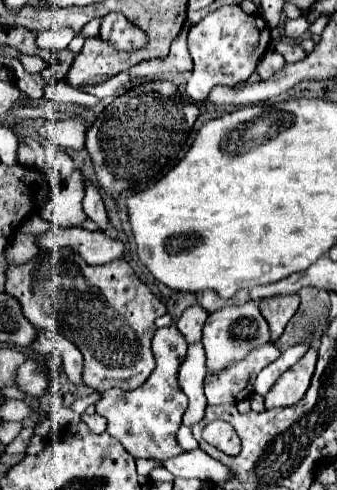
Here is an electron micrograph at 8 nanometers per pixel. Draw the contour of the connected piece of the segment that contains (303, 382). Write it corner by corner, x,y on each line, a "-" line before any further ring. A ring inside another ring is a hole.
308,349
308,353
284,375
280,375
280,379
264,395
264,407
276,409
276,407
292,407
294,403
298,403
304,397
306,389
310,387
314,365
316,365
316,349

